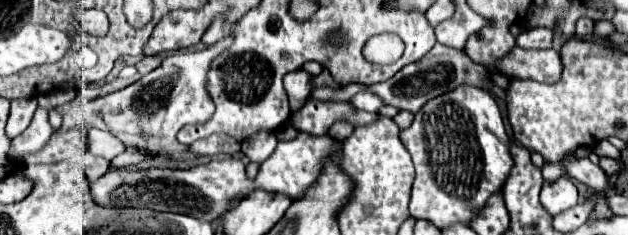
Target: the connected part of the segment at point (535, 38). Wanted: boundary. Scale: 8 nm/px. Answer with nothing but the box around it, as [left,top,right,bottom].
[517,28,553,48]

